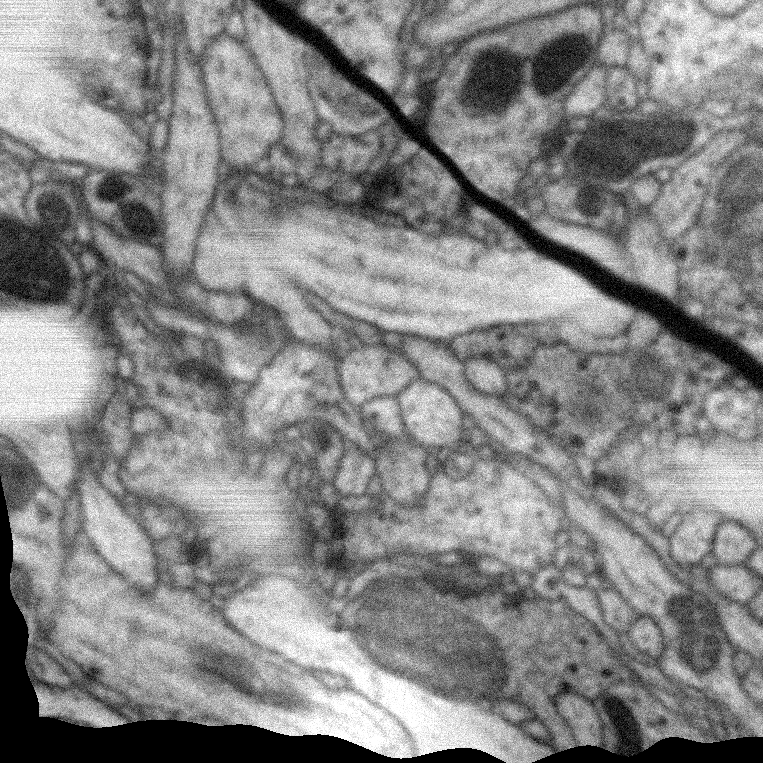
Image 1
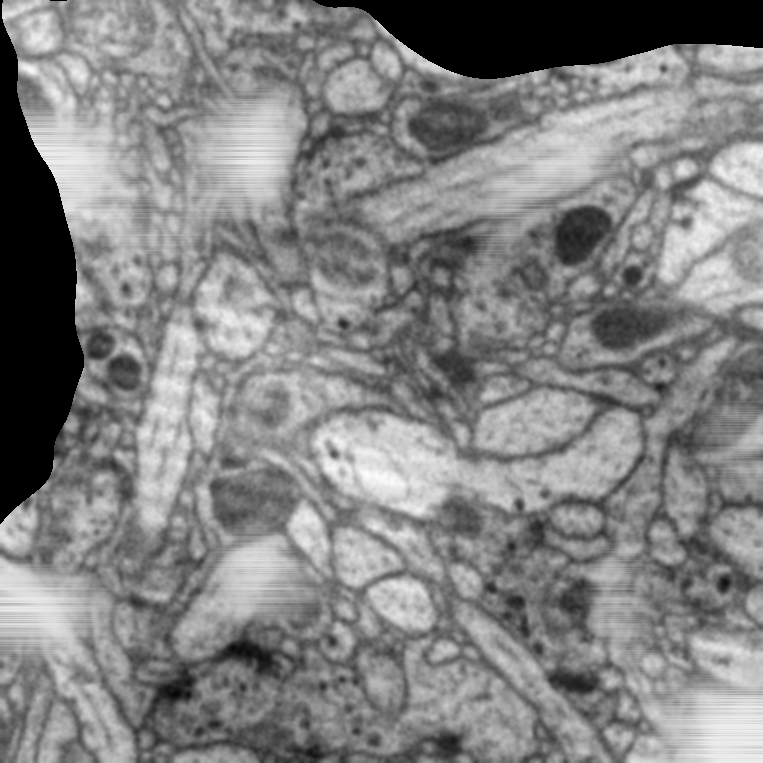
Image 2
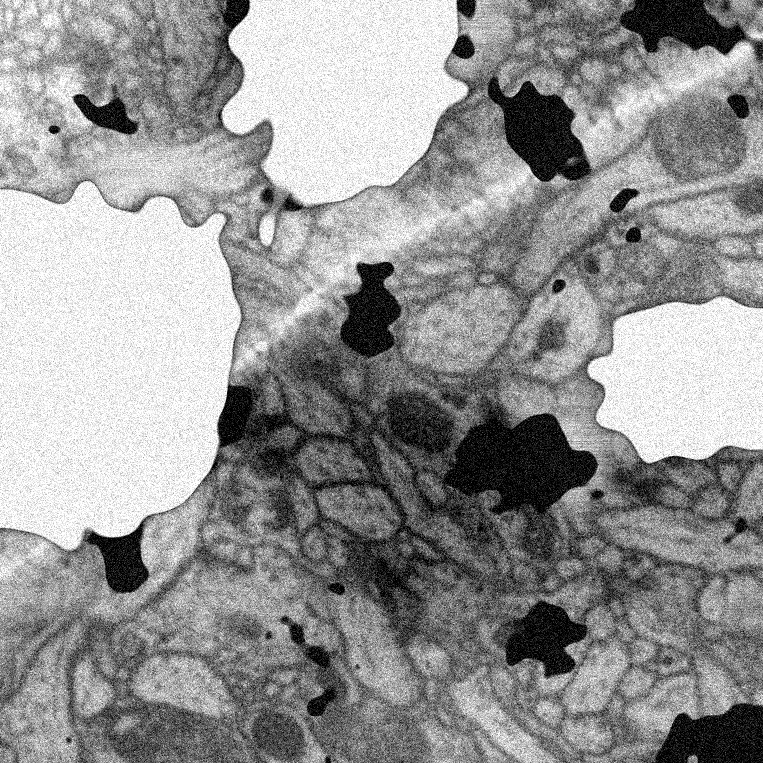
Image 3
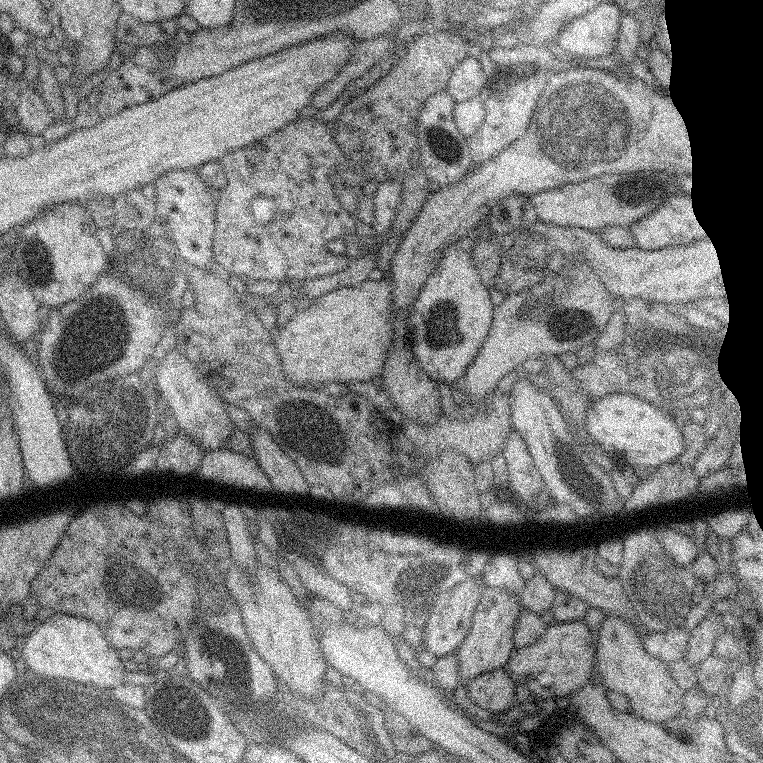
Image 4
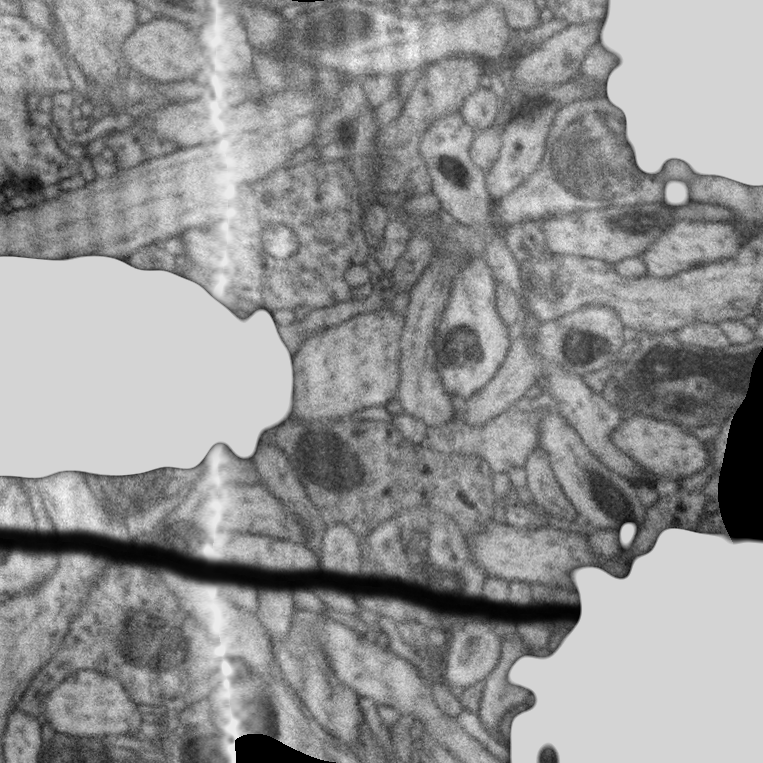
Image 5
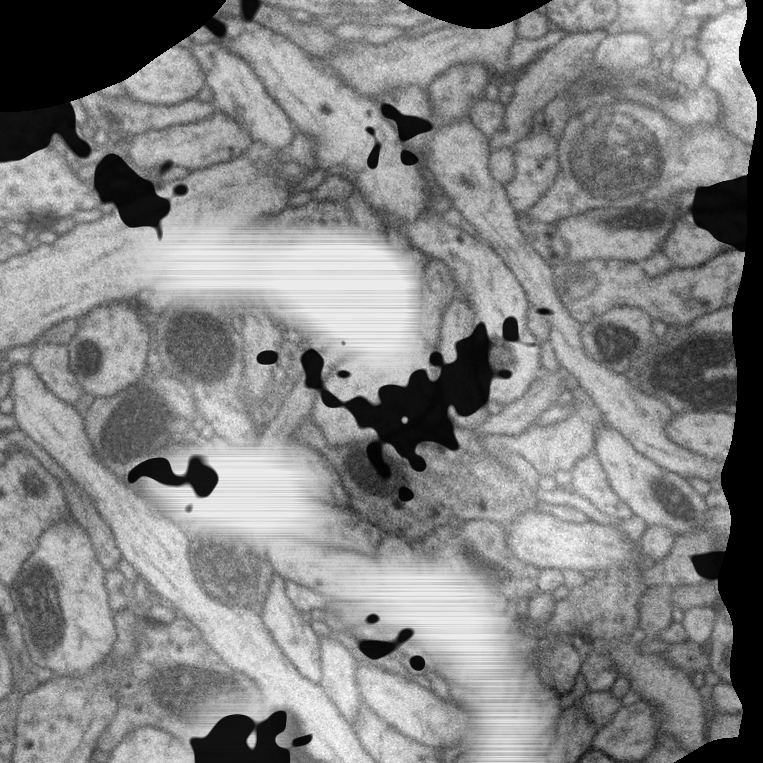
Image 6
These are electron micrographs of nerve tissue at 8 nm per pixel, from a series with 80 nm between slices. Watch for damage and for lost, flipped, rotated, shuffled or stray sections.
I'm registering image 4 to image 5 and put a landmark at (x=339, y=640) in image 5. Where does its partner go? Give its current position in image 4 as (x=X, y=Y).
(x=314, y=615)

